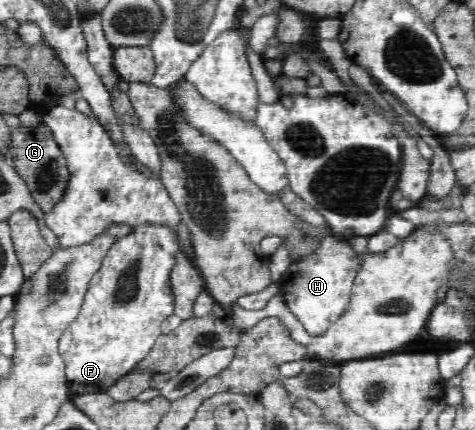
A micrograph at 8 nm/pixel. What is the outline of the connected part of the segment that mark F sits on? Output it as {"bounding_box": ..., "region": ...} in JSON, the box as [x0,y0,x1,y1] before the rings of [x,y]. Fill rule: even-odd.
{"bounding_box":[59,225,182,395],"region":[[[160,225],[133,226],[130,234],[125,235],[123,238],[118,238],[109,248],[108,255],[105,255],[100,269],[93,275],[92,281],[88,285],[88,291],[84,295],[84,303],[82,303],[78,317],[68,326],[68,329],[64,330],[59,339],[59,353],[66,365],[67,385],[72,395],[105,393],[110,387],[115,386],[121,378],[137,368],[138,363],[147,358],[150,351],[155,347],[156,340],[163,334],[161,323],[164,323],[164,320],[174,313],[174,297],[172,284],[169,281],[169,272],[172,271],[173,255],[176,252],[182,252],[182,243],[180,243],[178,234],[174,234],[168,226]]]}

